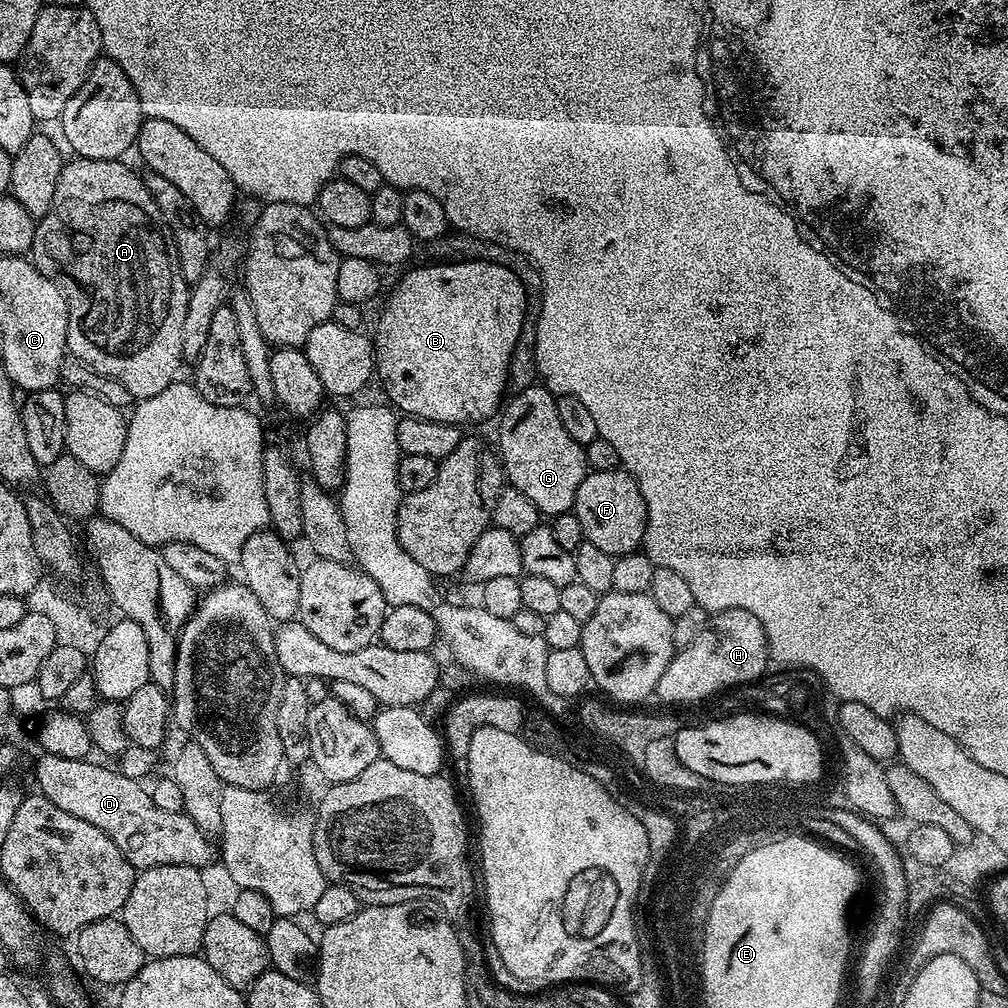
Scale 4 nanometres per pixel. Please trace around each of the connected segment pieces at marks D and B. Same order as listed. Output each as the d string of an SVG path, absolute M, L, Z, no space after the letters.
M41 753L38 758L34 776L39 793L60 810L65 810L66 813L73 814L74 817L102 830L118 846L118 850L133 868L143 870L158 865L190 865L201 868L211 863L214 846L212 848L208 842L209 837L183 812L175 814L161 810L155 805L151 793L139 781L126 778L119 769L96 764L94 760L61 758L48 753Z
M468 259L452 262L456 264L409 267L409 272L389 294L376 324L374 368L378 380L380 376L385 394L401 413L420 420L465 426L488 420L492 415L493 419L501 411L504 388L509 387L508 368L520 331L524 329L524 313L528 311L526 284L520 281L517 273L508 269L507 264Z

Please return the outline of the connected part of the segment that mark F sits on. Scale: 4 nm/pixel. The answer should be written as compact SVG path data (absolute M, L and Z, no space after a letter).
M623 467L601 472L589 471L582 486L578 486L576 507L578 522L582 522L582 534L587 543L606 550L611 556L625 556L643 545L646 534L646 502L638 482Z

